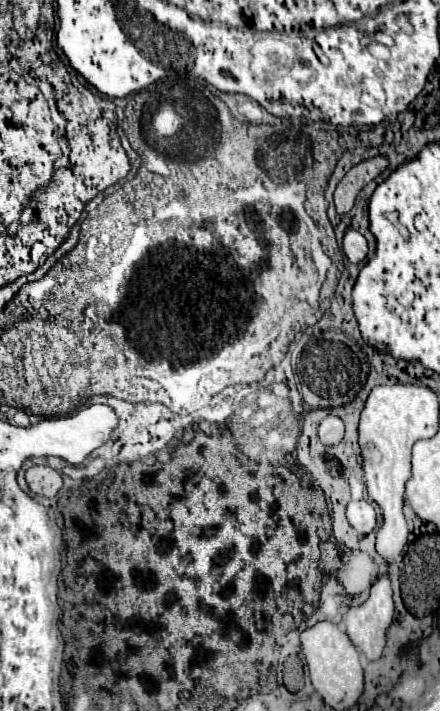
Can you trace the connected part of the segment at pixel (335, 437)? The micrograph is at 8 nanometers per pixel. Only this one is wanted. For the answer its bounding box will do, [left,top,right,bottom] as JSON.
[318,416,344,446]

